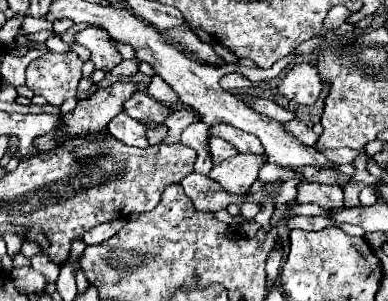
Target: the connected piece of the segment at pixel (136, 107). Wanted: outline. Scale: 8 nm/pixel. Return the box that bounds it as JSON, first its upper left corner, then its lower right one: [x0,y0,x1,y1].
[123,91,171,123]

